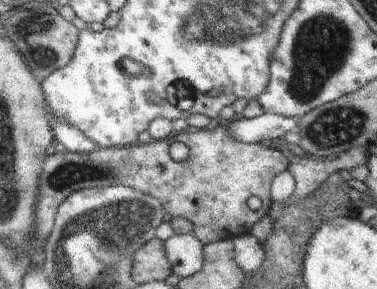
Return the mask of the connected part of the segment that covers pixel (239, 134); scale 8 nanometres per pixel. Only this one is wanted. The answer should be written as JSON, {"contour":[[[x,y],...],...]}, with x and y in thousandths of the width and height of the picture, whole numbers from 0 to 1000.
{"contour":[[[708,388],[674,408],[621,412],[597,436],[613,474],[653,498],[690,495],[751,474],[764,453],[785,453],[790,412],[711,394]]]}

